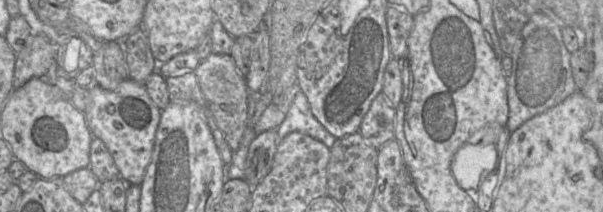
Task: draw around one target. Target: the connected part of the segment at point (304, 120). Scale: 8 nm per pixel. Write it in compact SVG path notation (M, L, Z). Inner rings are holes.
M299 91L283 122L276 129L279 141L291 132L300 132L315 138L331 148L336 138L312 114L306 96Z

